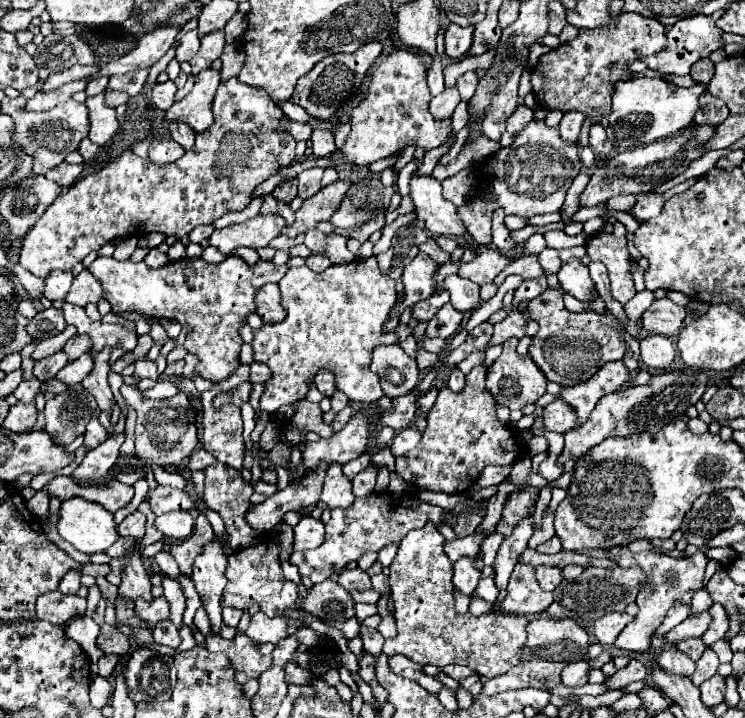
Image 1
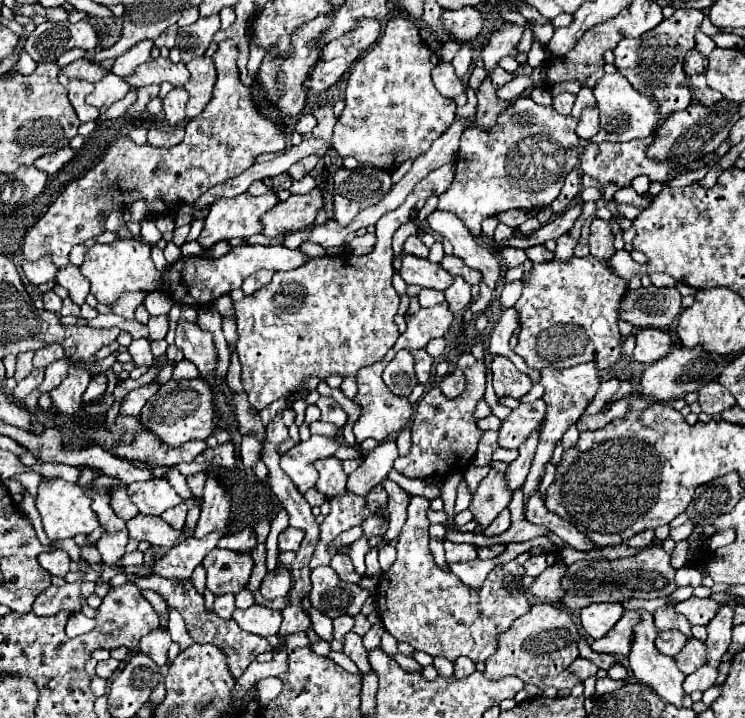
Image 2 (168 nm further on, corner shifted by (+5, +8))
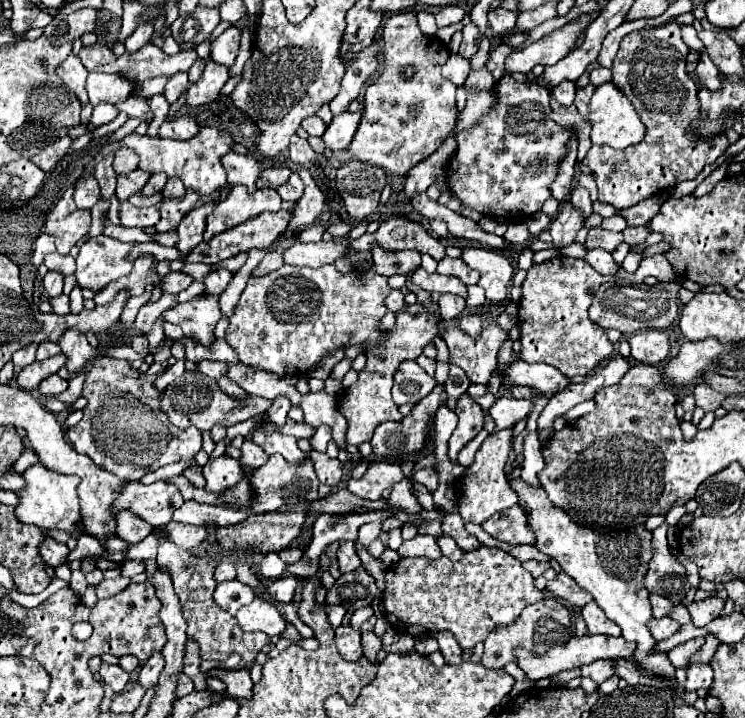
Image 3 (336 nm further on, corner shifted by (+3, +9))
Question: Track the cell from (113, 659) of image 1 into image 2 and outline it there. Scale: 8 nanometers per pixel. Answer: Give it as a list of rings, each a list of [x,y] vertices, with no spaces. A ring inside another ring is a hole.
[[[109,658],[109,660],[105,660],[105,662],[97,662],[97,668],[95,668],[95,672],[97,672],[97,676],[99,678],[103,678],[103,680],[111,680],[113,678],[113,674],[119,670],[119,660],[113,660],[113,658]]]

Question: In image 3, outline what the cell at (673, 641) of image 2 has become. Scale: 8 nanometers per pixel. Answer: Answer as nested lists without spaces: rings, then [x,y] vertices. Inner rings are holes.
[[[663,617],[663,619],[651,619],[649,629],[651,629],[651,635],[655,637],[655,641],[663,641],[663,639],[669,639],[671,635],[679,633],[681,625],[677,621],[673,621],[671,617]]]

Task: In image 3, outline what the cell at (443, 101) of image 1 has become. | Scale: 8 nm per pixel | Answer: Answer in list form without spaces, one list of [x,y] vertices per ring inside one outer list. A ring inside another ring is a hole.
[[[451,55],[451,57],[447,59],[447,63],[443,65],[441,75],[443,75],[445,79],[449,79],[451,83],[455,83],[457,87],[463,87],[469,71],[471,71],[471,69],[469,69],[469,61],[467,61],[467,59],[463,59],[463,57],[459,57],[459,55]]]

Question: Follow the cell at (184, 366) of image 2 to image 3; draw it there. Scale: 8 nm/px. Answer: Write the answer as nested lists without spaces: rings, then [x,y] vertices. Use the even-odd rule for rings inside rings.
[[[199,361],[197,363],[197,371],[215,379],[215,377],[221,377],[221,373],[227,371],[227,363],[221,363],[221,361]]]

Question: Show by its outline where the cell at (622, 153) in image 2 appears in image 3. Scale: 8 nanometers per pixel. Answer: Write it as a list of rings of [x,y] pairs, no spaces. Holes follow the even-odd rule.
[[[675,19],[631,31],[623,37],[611,67],[613,83],[629,97],[647,133],[641,143],[629,149],[615,150],[608,145],[593,145],[589,149],[587,165],[593,169],[599,201],[611,203],[615,209],[627,209],[679,181],[695,179],[705,165],[715,163],[729,147],[725,135],[717,135],[717,139],[709,141],[693,141],[685,135],[687,127],[691,127],[699,115],[697,85],[685,71],[687,53],[689,47],[681,37],[681,23]]]

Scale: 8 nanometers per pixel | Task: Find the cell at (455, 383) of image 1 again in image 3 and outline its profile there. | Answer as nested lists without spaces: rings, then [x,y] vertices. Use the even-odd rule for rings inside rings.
[[[463,393],[459,397],[455,413],[459,417],[459,423],[449,439],[449,453],[447,453],[453,463],[457,463],[457,453],[483,429],[483,415],[485,415],[469,393]]]

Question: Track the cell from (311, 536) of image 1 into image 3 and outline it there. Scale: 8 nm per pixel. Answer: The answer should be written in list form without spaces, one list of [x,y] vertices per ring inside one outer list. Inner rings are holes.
[[[289,547],[281,550],[278,554],[283,561],[292,565],[303,557],[304,552],[298,547]]]

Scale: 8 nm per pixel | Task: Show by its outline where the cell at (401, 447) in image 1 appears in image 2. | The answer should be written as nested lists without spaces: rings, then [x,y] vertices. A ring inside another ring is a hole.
[[[383,440],[375,450],[365,456],[365,462],[349,474],[347,490],[357,496],[367,496],[375,486],[381,486],[397,458],[397,444],[393,440]]]

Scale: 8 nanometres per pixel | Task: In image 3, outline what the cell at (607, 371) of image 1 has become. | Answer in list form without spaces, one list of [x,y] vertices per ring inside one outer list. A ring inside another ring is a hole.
[[[515,361],[511,363],[503,375],[507,375],[511,385],[527,385],[533,387],[541,395],[553,395],[569,387],[571,379],[563,377],[559,369],[551,369],[551,365],[545,363],[525,363]]]

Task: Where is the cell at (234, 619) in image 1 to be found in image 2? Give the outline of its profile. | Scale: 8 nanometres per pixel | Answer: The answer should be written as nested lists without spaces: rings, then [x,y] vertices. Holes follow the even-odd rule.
[[[221,594],[215,598],[213,602],[213,612],[219,616],[219,618],[225,618],[229,620],[231,614],[235,610],[235,596],[233,594]]]

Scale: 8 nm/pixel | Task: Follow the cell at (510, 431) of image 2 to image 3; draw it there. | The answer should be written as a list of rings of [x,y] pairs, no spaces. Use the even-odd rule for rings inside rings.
[[[513,427],[491,433],[481,449],[475,455],[475,461],[469,465],[467,473],[463,477],[459,477],[459,483],[463,485],[463,493],[457,497],[457,505],[459,505],[459,515],[463,517],[463,521],[471,521],[471,523],[485,523],[493,513],[503,511],[507,507],[517,505],[517,495],[513,493],[513,489],[509,489],[509,481],[505,477],[505,463],[509,459],[509,449],[511,449],[511,439],[513,439]]]

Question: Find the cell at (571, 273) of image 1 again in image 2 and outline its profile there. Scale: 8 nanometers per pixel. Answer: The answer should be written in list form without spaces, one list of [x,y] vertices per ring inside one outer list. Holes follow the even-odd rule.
[[[563,234],[563,236],[559,236],[557,240],[557,248],[555,248],[555,258],[557,260],[561,260],[561,262],[565,262],[565,260],[569,260],[571,256],[573,256],[573,246],[575,246],[575,238],[571,238],[569,234]]]

